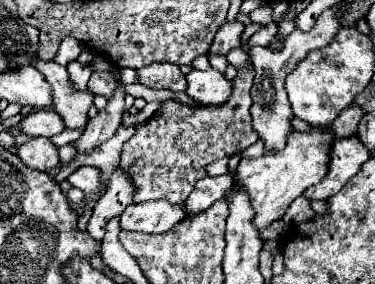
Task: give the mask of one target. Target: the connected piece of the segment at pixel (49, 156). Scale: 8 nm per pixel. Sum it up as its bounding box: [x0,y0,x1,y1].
[18,138,60,172]

